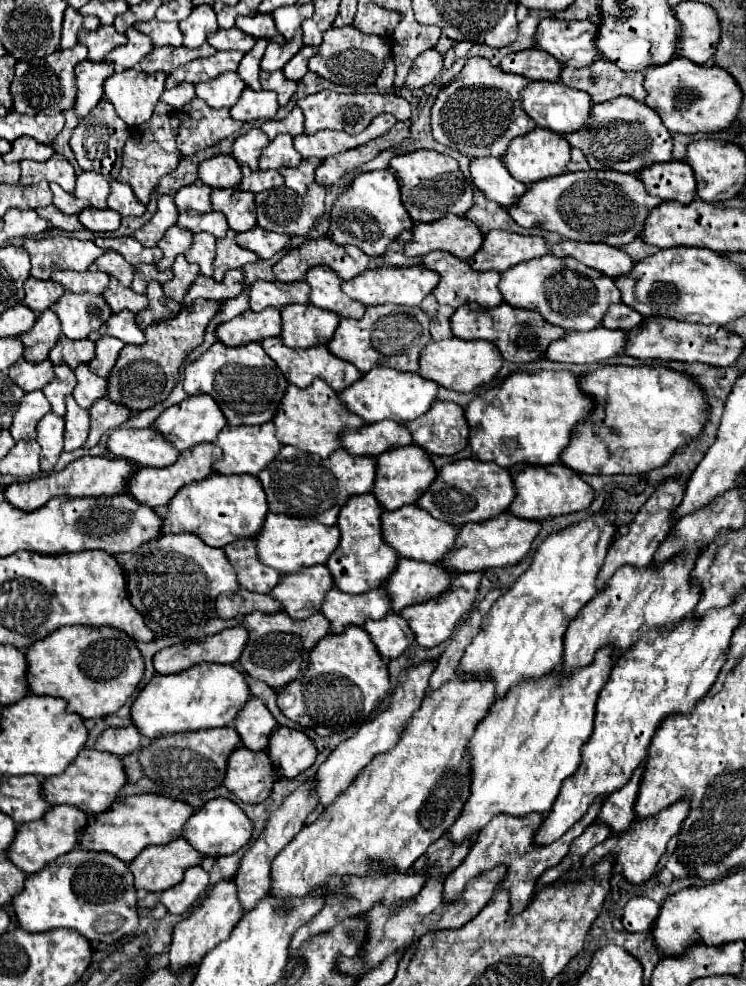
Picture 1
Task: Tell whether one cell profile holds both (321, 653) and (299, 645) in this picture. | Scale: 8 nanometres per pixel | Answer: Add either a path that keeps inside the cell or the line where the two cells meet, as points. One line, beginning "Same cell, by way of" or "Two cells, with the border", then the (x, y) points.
Two cells, with the border (277, 691), (287, 686), (292, 680), (303, 675), (312, 648), (329, 633)

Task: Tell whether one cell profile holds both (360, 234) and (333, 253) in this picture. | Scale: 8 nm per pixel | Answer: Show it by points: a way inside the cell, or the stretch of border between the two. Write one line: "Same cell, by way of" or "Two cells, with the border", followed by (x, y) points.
Two cells, with the border (327, 236), (336, 244), (357, 246), (364, 254), (373, 257), (383, 256), (396, 239)

